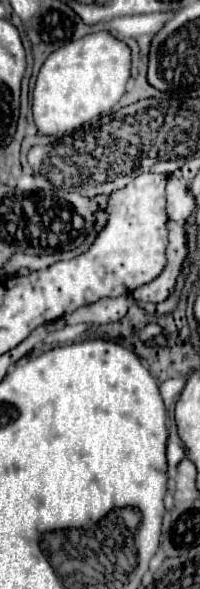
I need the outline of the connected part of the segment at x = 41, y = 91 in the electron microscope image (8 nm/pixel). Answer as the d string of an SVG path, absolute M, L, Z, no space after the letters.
M108 31L86 35L84 39L68 43L60 47L60 51L54 51L40 67L34 87L32 115L38 131L42 135L60 138L101 118L104 111L112 109L124 95L126 83L130 79L130 69L130 47Z

